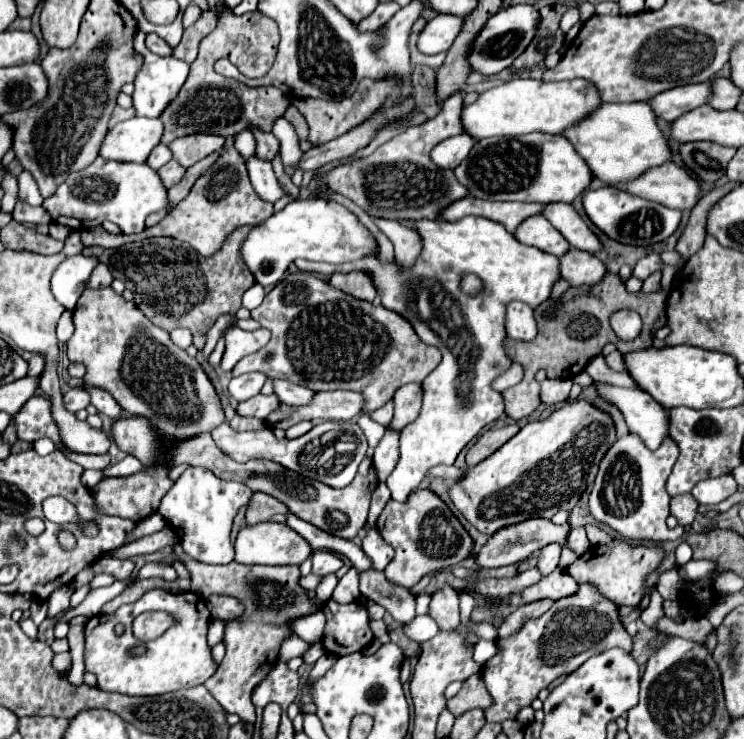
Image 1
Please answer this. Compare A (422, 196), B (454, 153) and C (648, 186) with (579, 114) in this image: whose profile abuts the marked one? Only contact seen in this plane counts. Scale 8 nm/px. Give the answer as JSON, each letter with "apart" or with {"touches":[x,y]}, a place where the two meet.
{"A":{"touches":[461,120]},"B":{"touches":[470,135]},"C":"apart"}

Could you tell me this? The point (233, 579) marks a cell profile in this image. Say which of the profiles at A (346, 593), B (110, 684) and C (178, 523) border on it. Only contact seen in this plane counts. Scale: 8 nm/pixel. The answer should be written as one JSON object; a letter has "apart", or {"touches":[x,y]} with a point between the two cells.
{"A":"apart","B":{"touches":[197,594]},"C":{"touches":[199,560]}}

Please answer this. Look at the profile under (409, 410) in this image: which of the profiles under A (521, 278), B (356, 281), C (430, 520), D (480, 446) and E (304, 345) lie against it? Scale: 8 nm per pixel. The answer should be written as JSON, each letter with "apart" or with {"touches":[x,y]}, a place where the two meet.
{"A":{"touches":[419,410]},"B":"apart","C":"apart","D":"apart","E":{"touches":[403,386]}}

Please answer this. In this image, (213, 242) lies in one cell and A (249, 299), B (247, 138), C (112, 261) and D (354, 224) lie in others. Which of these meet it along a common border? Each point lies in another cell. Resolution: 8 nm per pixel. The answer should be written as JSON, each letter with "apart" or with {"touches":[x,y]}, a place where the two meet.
{"A":"apart","B":{"touches":[238,151]},"C":{"touches":[177,239]},"D":{"touches":[265,220]}}

